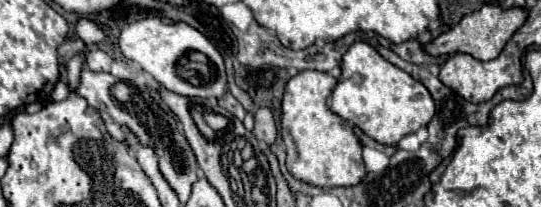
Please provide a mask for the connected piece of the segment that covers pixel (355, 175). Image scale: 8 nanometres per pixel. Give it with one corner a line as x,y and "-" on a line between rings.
305,70
287,82
283,96
281,128
283,134
291,134
295,142
295,152
287,152
287,166
295,178
319,188
355,186
367,176
361,156
363,146
355,136
353,126
329,110
327,100
335,86
337,78
331,74

